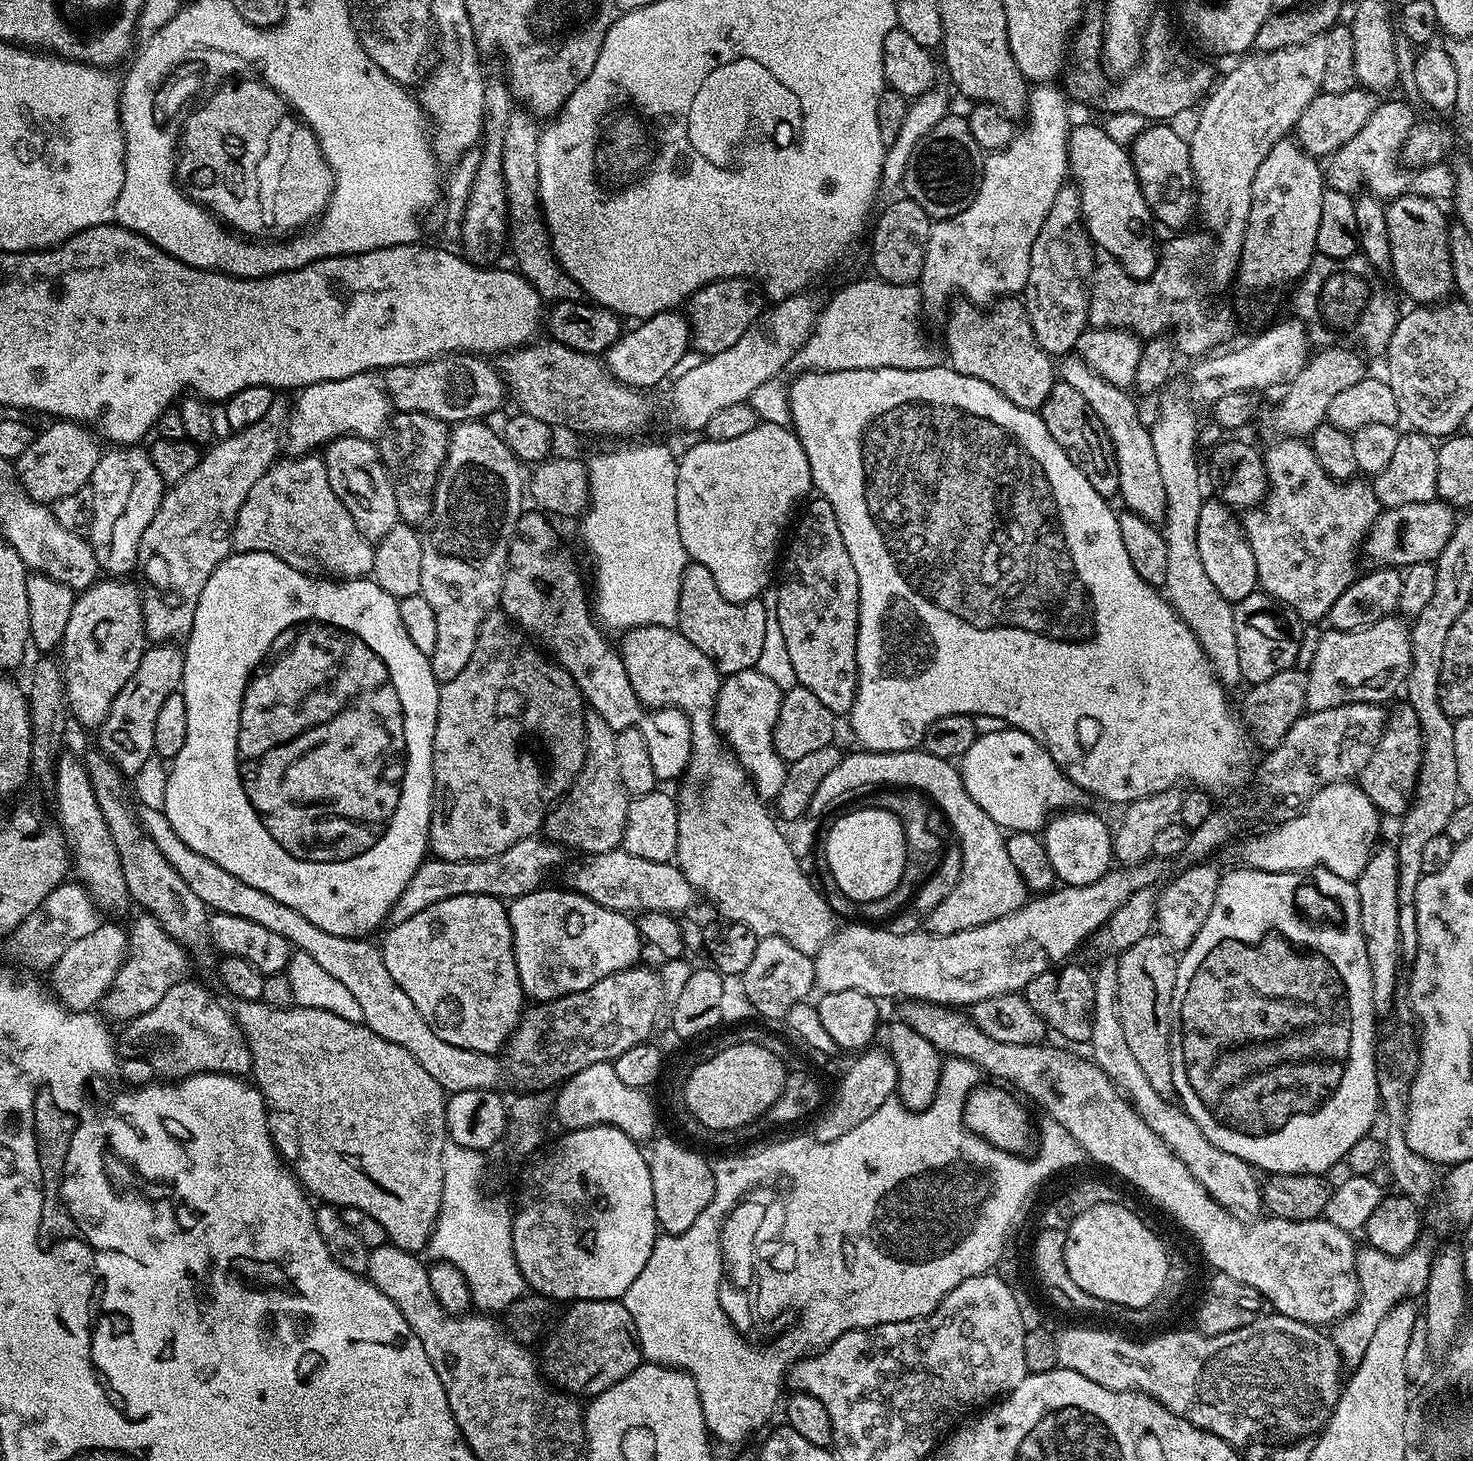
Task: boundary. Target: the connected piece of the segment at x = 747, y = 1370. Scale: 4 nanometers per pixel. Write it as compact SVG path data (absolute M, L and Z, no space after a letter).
M780 1138L775 1142L766 1143L765 1148L760 1148L757 1152L746 1153L740 1164L736 1164L732 1156L724 1156L721 1160L713 1159L711 1165L714 1174L714 1198L708 1203L706 1210L702 1210L702 1214L694 1218L694 1226L690 1226L690 1230L673 1236L657 1235L654 1250L650 1250L650 1258L646 1258L646 1266L642 1266L642 1274L638 1274L638 1278L634 1278L632 1283L634 1293L636 1292L632 1317L638 1330L643 1359L654 1364L666 1364L669 1368L678 1368L692 1377L700 1395L706 1426L711 1439L717 1445L740 1444L743 1440L750 1439L771 1418L772 1411L776 1408L776 1399L780 1396L782 1377L789 1365L808 1354L808 1342L812 1336L810 1330L798 1323L795 1327L789 1327L783 1335L776 1336L780 1341L780 1348L772 1348L768 1356L760 1356L760 1352L752 1352L755 1343L735 1332L719 1302L722 1287L720 1232L723 1230L724 1220L736 1204L749 1192L761 1187L769 1177L792 1176L794 1160L790 1156L776 1154L776 1145L779 1148L792 1148L787 1138Z

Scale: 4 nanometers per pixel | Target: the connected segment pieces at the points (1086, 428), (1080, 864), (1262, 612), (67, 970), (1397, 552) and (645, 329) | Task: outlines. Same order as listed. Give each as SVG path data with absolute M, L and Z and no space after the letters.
M1057 382L1052 385L1046 402L1038 411L1046 430L1050 430L1050 438L1054 438L1054 442L1066 450L1066 458L1070 458L1070 462L1074 462L1074 466L1086 474L1090 486L1094 486L1100 496L1115 497L1119 493L1120 483L1114 446L1102 418L1094 414L1090 402L1086 402L1086 398L1082 398L1074 386Z
M1065 810L1059 814L1053 815L1048 823L1042 829L1042 839L1044 848L1050 854L1050 862L1056 871L1057 881L1064 886L1090 886L1098 882L1107 874L1114 864L1112 852L1113 833L1104 825L1104 820L1100 816L1095 816L1092 812L1085 810Z
M1263 590L1250 593L1234 604L1234 635L1238 637L1240 675L1249 685L1266 682L1282 670L1293 667L1298 658L1302 629L1299 616Z
M101 923L99 928L86 937L72 942L56 959L50 969L52 975L51 991L62 998L64 1007L72 1011L92 1010L101 1003L105 993L115 980L129 951L129 937L116 924Z
M1439 498L1383 509L1362 545L1363 553L1383 567L1407 568L1416 563L1433 563L1445 549L1450 534L1456 528L1457 519L1455 509Z
M683 311L660 312L649 318L645 324L623 333L619 340L609 346L606 353L608 373L618 382L629 384L632 388L649 390L655 384L667 381L673 375L680 360L690 352L690 333L688 317Z

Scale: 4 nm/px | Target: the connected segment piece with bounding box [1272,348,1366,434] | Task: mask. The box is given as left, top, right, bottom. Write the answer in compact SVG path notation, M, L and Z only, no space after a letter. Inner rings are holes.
M1328 348L1321 356L1313 355L1309 363L1304 365L1303 372L1287 385L1288 393L1280 404L1280 409L1273 414L1272 420L1284 434L1311 434L1325 421L1328 407L1342 390L1354 386L1354 382L1365 379L1364 364L1356 352L1348 348ZM1304 392L1308 396L1304 396Z

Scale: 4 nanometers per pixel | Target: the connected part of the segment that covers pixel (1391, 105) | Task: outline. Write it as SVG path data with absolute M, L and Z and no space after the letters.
M1407 99L1388 100L1377 103L1370 122L1354 134L1338 151L1332 153L1330 163L1326 168L1326 180L1340 192L1356 194L1365 184L1371 195L1379 196L1384 202L1391 202L1399 196L1421 196L1437 202L1451 201L1454 194L1454 173L1447 163L1430 164L1425 168L1406 168L1397 166L1392 169L1392 159L1397 159L1398 153L1404 149L1406 138L1418 123L1418 117L1412 113Z

